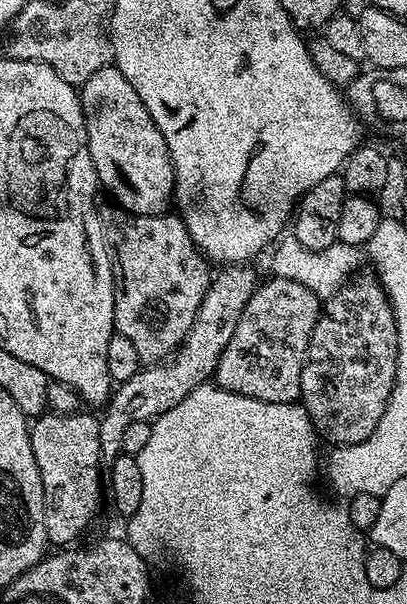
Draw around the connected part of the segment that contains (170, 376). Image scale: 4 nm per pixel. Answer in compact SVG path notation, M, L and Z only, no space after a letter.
M240 263L234 267L223 267L211 278L211 286L203 296L201 307L189 329L189 335L174 355L160 363L151 363L140 368L138 373L130 374L118 382L105 408L99 417L99 452L104 462L110 463L123 452L121 439L133 423L154 422L165 411L177 407L197 386L204 384L219 366L219 356L225 351L241 315L255 293L257 280L252 266Z

